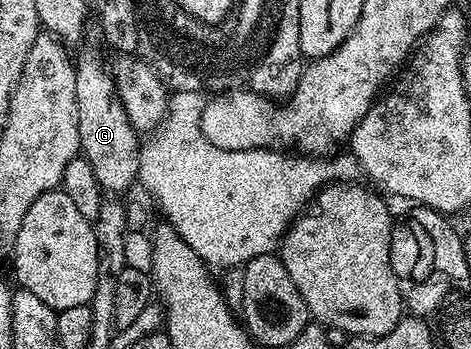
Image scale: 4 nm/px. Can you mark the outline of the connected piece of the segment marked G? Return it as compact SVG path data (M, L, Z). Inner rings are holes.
M92 53L75 60L77 99L77 132L80 136L79 150L92 165L97 183L110 195L120 195L137 182L139 173L140 137L130 124L126 110L116 105L118 89L105 67Z

